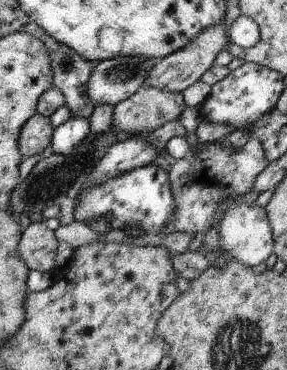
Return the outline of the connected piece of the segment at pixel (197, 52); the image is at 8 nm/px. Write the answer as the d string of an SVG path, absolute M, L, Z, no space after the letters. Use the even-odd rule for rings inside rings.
M224 19L219 24L207 28L206 32L201 32L187 47L165 56L159 63L155 64L151 73L145 79L145 84L165 90L167 92L183 92L190 85L202 79L202 75L209 69L215 61L219 52L227 49L227 33Z

